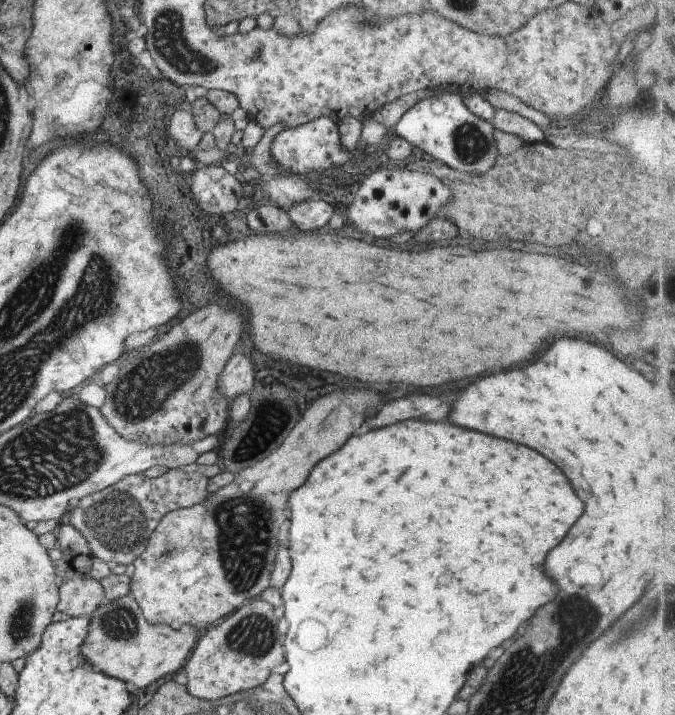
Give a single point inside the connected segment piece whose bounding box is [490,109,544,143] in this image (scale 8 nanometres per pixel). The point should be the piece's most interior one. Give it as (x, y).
(510, 123)

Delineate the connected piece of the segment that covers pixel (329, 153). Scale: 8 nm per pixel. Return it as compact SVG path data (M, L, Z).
M318 117L315 120L301 124L301 126L287 128L287 130L279 132L271 140L269 156L277 164L279 170L291 172L291 174L307 174L307 172L327 170L332 166L347 164L355 158L353 152L341 150L337 125L327 117Z

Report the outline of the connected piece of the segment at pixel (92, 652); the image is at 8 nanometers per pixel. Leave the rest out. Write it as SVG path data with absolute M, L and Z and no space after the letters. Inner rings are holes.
M130 593L114 600L104 600L88 617L87 636L79 648L85 664L94 671L123 680L127 685L132 683L137 689L177 672L186 662L198 636L197 628L191 624L183 624L179 630L172 630L167 624L148 624Z

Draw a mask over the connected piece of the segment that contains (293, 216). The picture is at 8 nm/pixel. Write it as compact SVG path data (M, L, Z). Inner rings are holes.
M321 199L303 200L293 204L291 208L285 209L289 220L295 224L295 228L299 228L301 232L309 232L309 230L317 230L321 226L327 224L330 220L331 206L329 203Z

